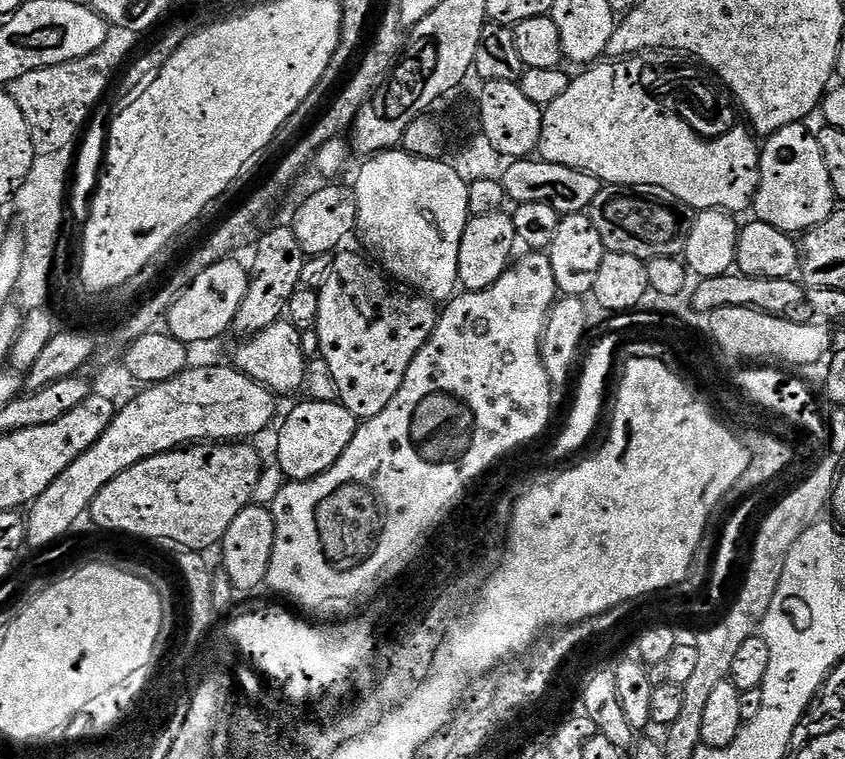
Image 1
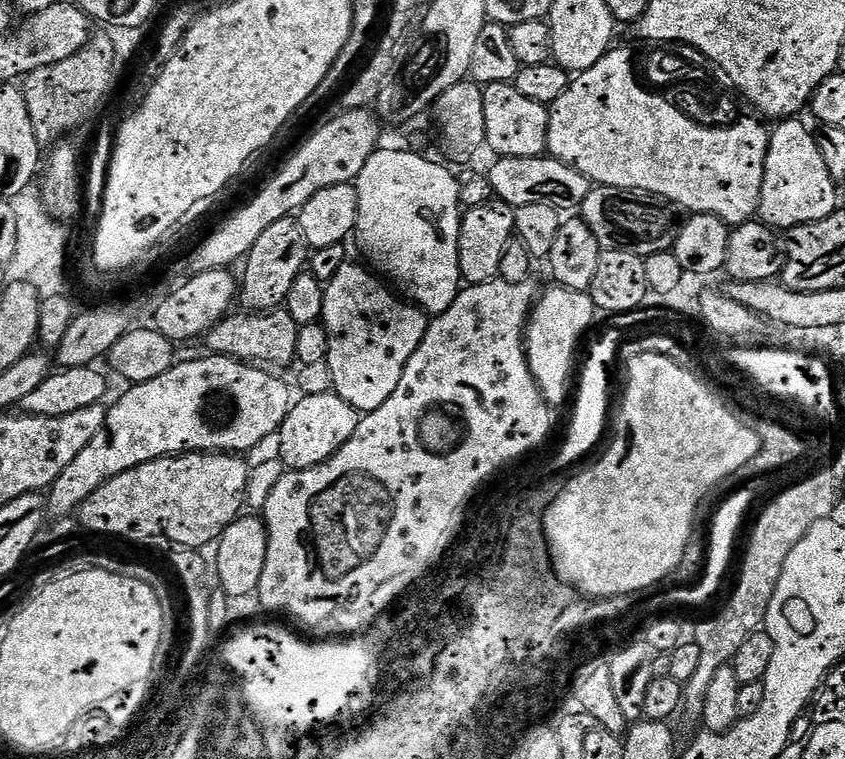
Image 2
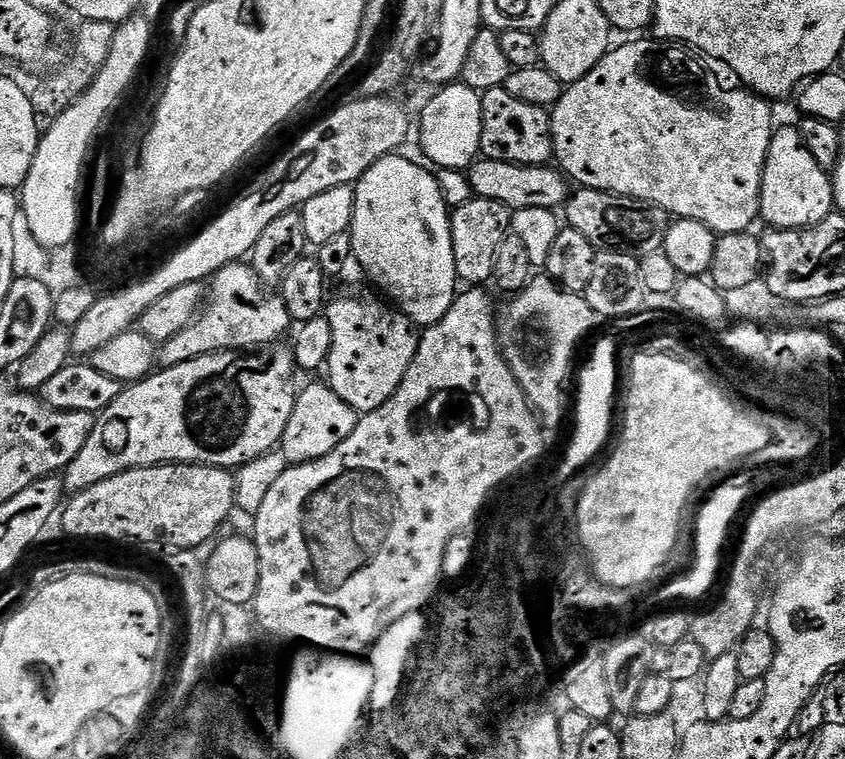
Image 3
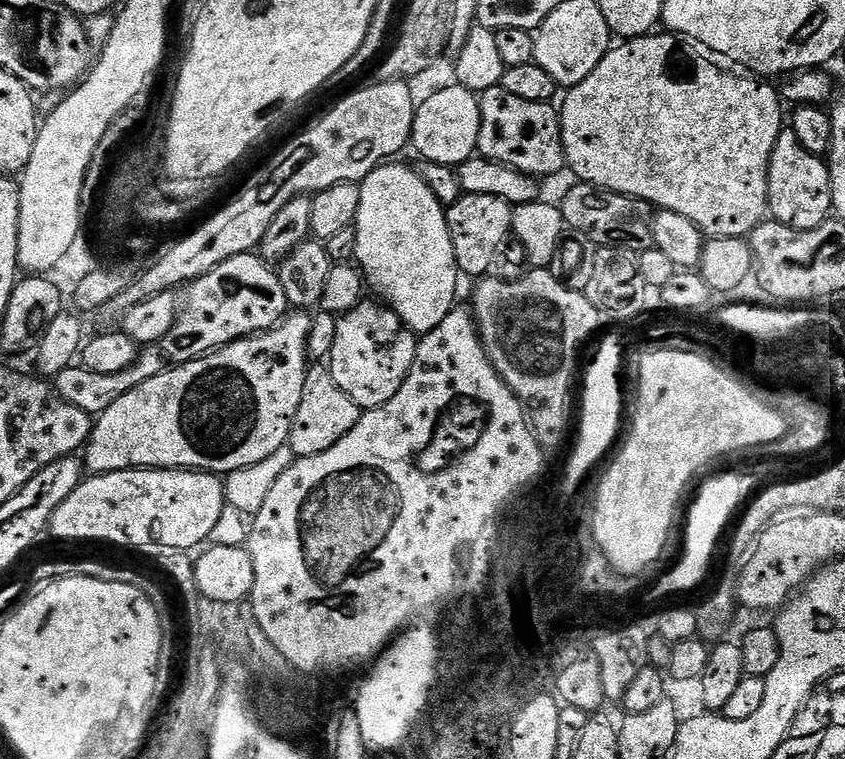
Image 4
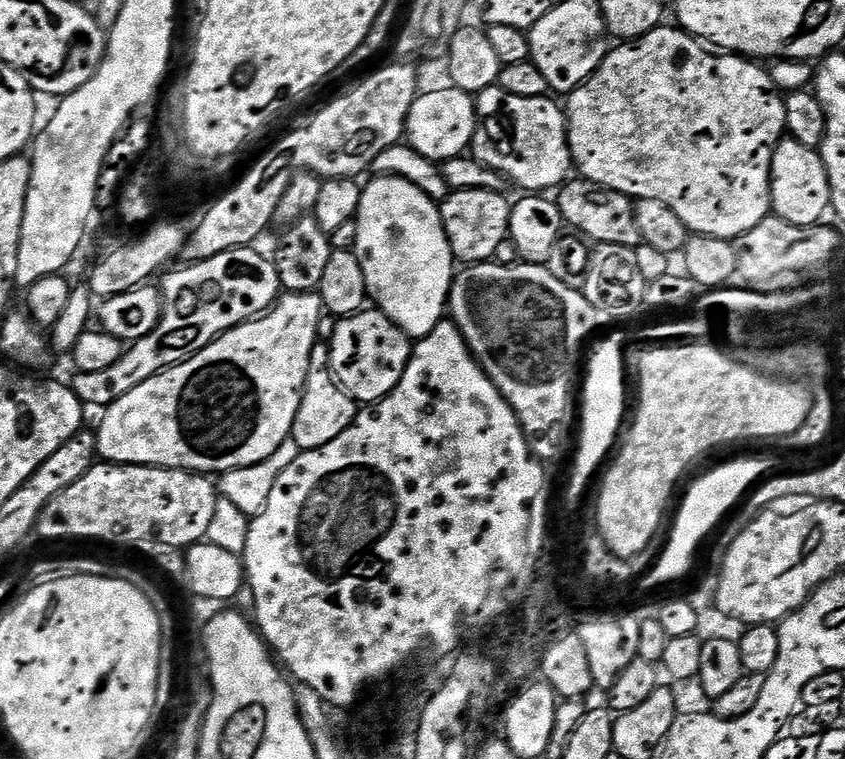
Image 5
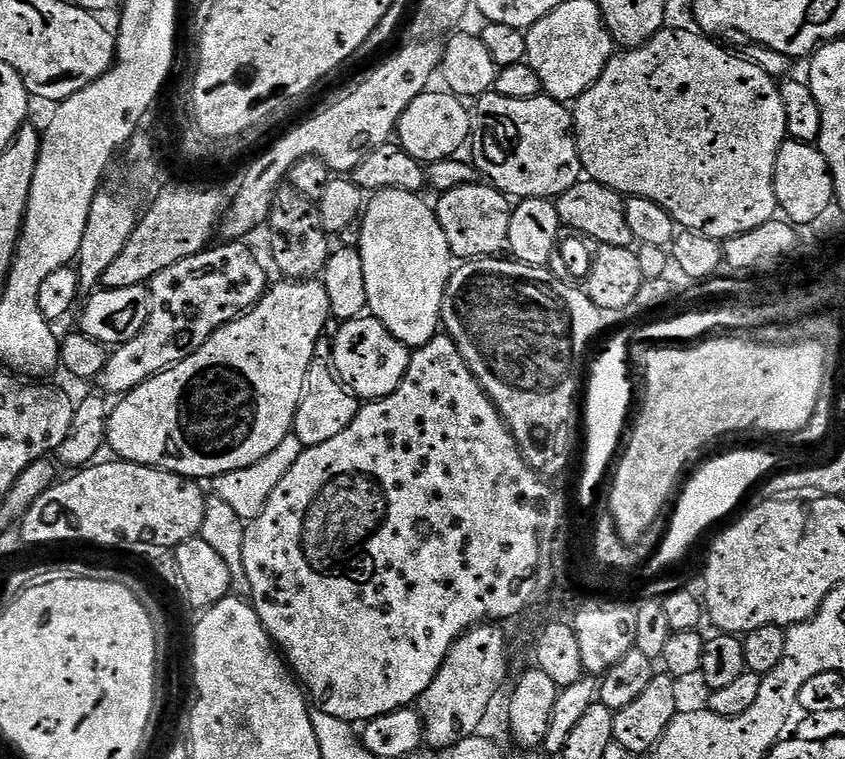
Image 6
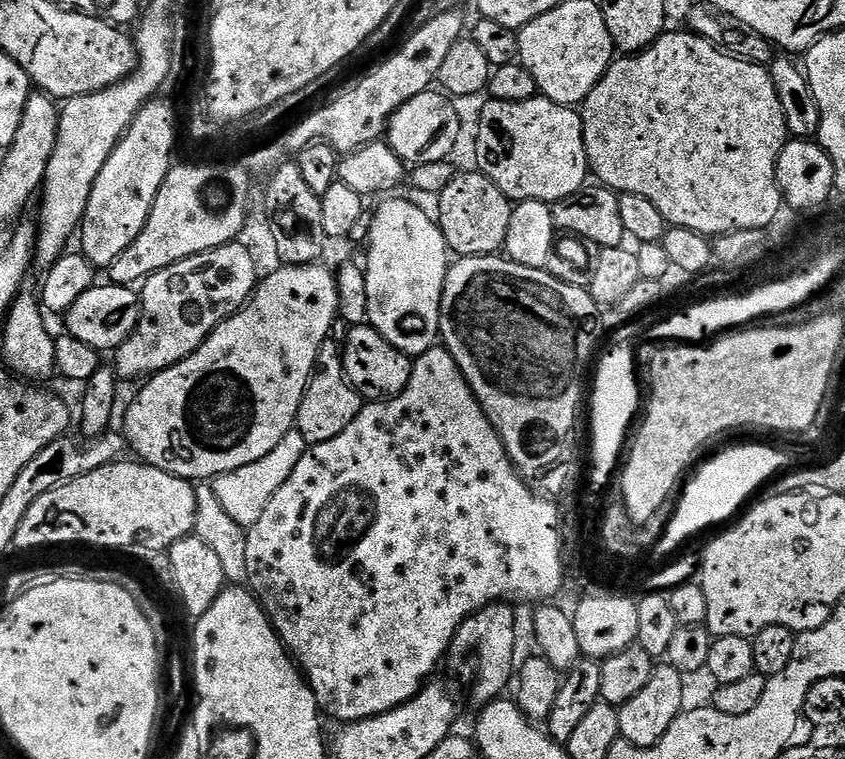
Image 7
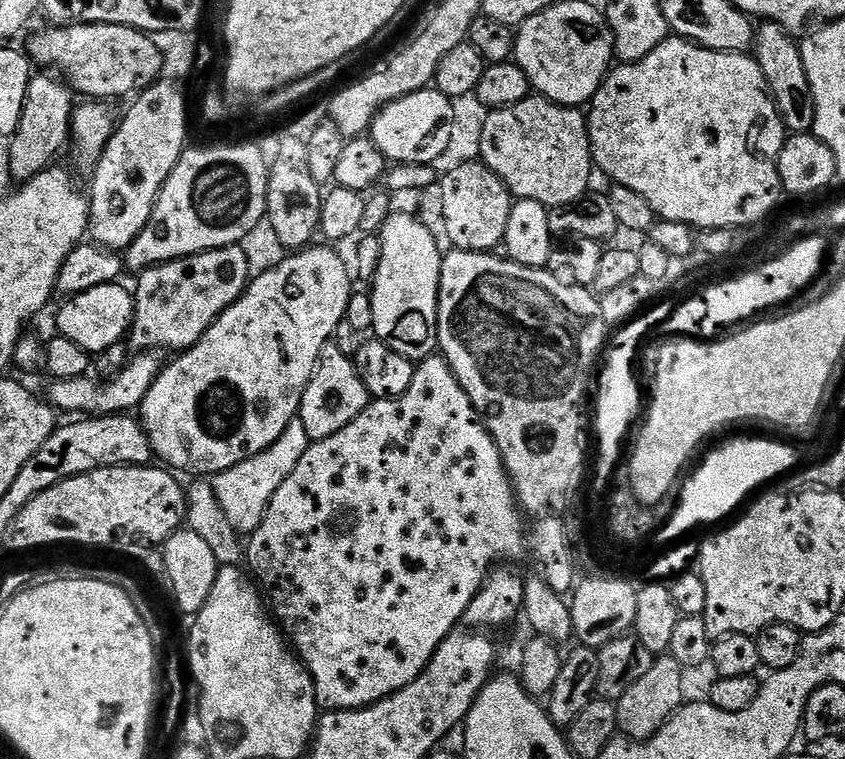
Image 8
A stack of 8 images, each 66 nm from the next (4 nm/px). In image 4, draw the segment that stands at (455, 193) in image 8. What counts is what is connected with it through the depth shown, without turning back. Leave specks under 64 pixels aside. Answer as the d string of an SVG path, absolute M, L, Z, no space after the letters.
M461 194L458 202L447 205L448 229L454 246L456 267L461 273L475 278L489 275L492 263L512 230L513 205L502 198L494 198L494 194Z

